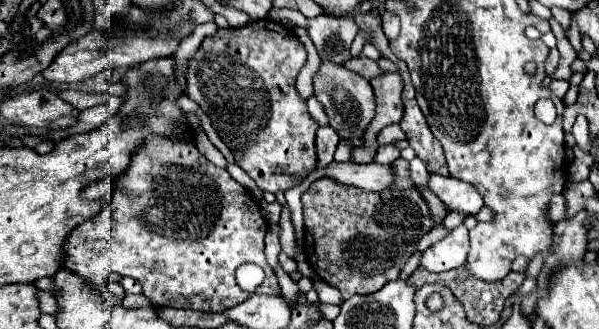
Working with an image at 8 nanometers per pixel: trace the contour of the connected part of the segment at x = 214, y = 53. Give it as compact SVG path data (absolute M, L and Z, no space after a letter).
M260 19L260 21L252 21L248 23L246 27L238 27L238 29L218 29L218 33L210 35L210 37L204 37L200 49L196 51L196 55L190 59L188 63L188 73L186 73L186 95L198 103L198 107L202 111L206 111L206 115L210 117L216 133L222 137L222 141L232 149L234 153L234 159L238 161L238 165L256 181L256 185L262 189L262 191L270 191L270 193L284 193L292 187L298 187L312 171L318 169L318 157L316 157L316 145L314 145L314 139L316 139L316 131L318 131L318 123L312 119L308 107L306 107L306 99L302 99L296 91L296 77L300 73L300 69L304 67L306 63L306 49L304 45L300 43L300 39L296 37L296 33L292 29L288 29L286 25L278 23L278 21L268 21L268 19Z

